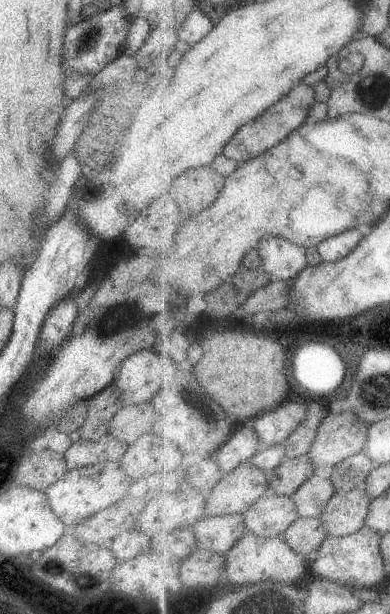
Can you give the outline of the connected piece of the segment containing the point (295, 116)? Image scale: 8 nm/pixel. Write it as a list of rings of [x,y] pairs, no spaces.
[[[306,83],[298,84],[294,93],[294,103],[282,103],[282,108],[270,108],[266,113],[263,113],[259,119],[252,120],[250,124],[245,125],[236,135],[235,139],[228,144],[225,149],[225,154],[228,157],[237,159],[241,165],[255,160],[259,155],[266,153],[269,149],[276,147],[285,139],[288,139],[299,127],[302,127],[310,119],[310,111],[312,107],[319,102],[317,96],[317,87]]]

